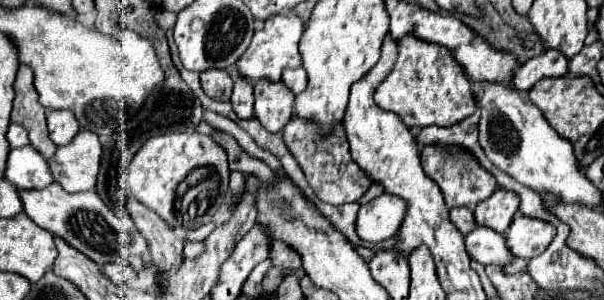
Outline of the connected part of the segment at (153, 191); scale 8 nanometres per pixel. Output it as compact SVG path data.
M172 132L172 134L154 136L154 138L146 140L142 144L142 148L136 152L136 156L132 158L132 162L128 166L128 186L138 202L152 208L170 226L178 226L178 220L174 218L176 188L190 174L190 170L200 168L200 166L212 166L218 172L220 194L226 194L228 178L230 178L226 152L216 142L212 142L210 136L204 136L198 132Z

